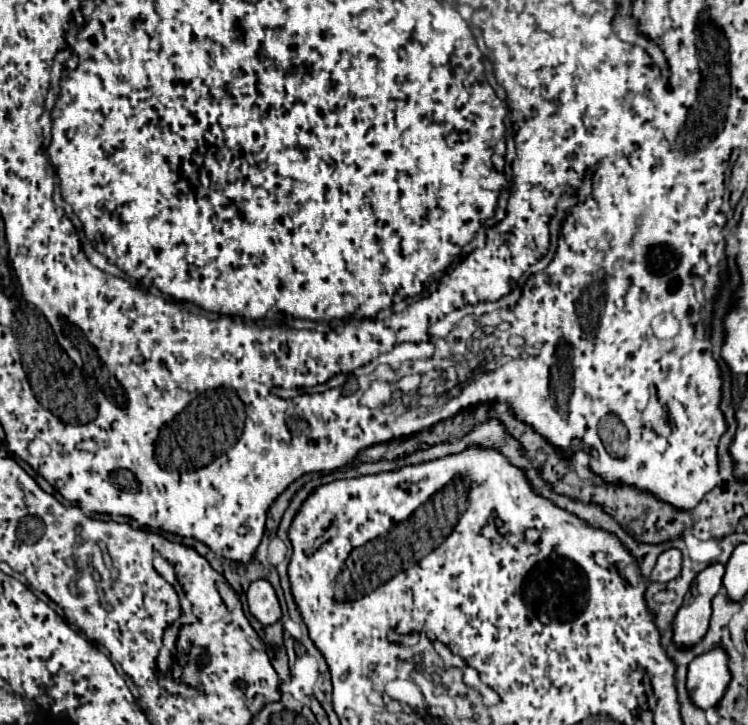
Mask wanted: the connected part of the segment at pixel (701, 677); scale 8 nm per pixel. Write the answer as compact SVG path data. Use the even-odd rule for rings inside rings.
M712 647L688 665L686 687L700 709L714 707L730 685L730 667L724 647Z

